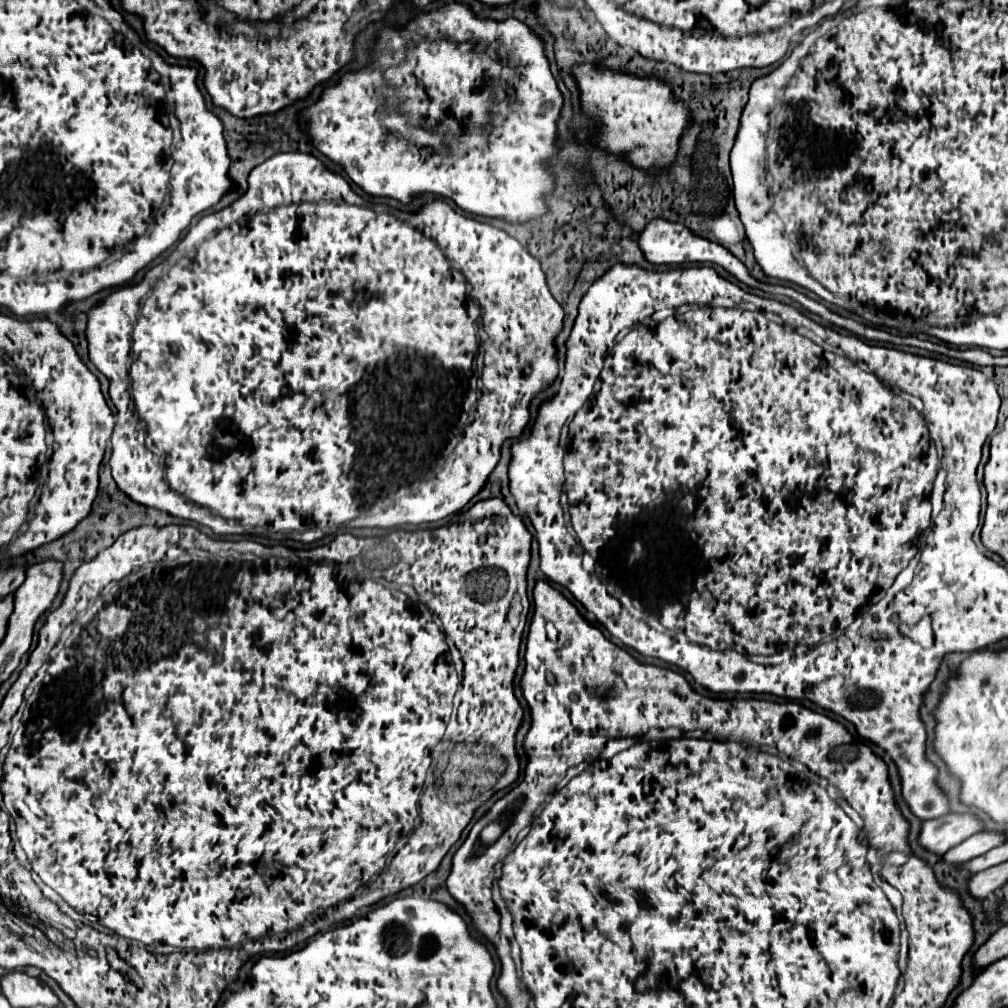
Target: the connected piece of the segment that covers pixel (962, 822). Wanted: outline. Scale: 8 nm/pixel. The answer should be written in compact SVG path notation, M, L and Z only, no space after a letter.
M946 814L936 820L922 822L918 844L932 854L944 854L980 830L982 822L972 814Z

